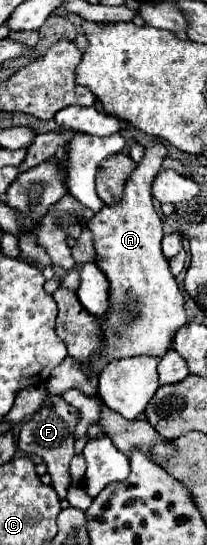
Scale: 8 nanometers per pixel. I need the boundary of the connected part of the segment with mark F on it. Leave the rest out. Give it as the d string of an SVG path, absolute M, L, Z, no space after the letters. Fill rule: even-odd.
M47 395L41 409L21 427L21 433L19 433L19 449L25 451L25 453L35 453L39 457L43 457L47 469L49 469L49 475L53 479L53 489L57 491L57 495L61 499L65 499L67 495L67 489L69 489L69 461L73 459L73 431L75 431L75 425L77 425L77 409L73 405L69 405L63 397L57 397L57 395Z

